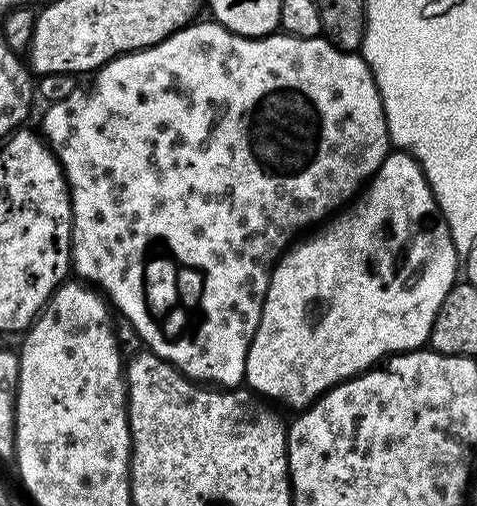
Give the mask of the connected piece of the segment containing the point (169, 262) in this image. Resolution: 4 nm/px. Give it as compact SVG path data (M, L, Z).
M206 20L201 22L200 25L195 25L196 23L188 24L187 28L170 33L161 43L151 45L148 49L139 49L136 53L123 53L119 57L114 57L112 61L108 61L102 69L94 74L93 80L95 82L91 85L91 93L80 92L61 103L46 106L47 114L43 117L41 133L51 152L54 153L55 160L63 169L63 178L67 181L71 198L71 269L74 276L84 283L90 283L116 310L119 308L127 316L128 323L135 328L135 333L141 340L151 341L155 337L153 352L156 357L168 361L170 365L174 365L175 368L196 383L210 383L215 387L239 387L244 384L247 375L247 352L251 346L251 336L259 326L263 300L271 282L271 270L274 269L275 262L279 260L284 250L292 244L291 236L298 229L303 229L306 225L313 224L314 221L320 220L319 222L322 222L332 211L338 210L344 203L350 202L364 188L365 183L370 181L371 176L379 170L381 163L387 158L392 144L391 136L387 134L387 120L385 119L379 88L373 79L371 68L367 66L367 62L358 52L338 49L336 45L332 45L322 35L309 39L286 35L242 37L236 33L230 33L228 29L224 29L221 25L216 25L214 20Z

